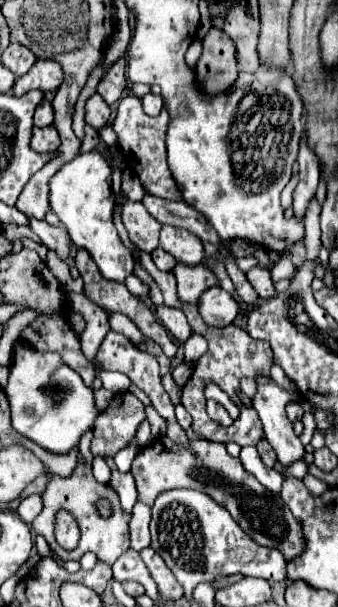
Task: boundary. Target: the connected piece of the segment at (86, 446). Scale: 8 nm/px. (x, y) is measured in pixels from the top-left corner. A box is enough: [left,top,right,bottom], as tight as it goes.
[80,430,93,464]

